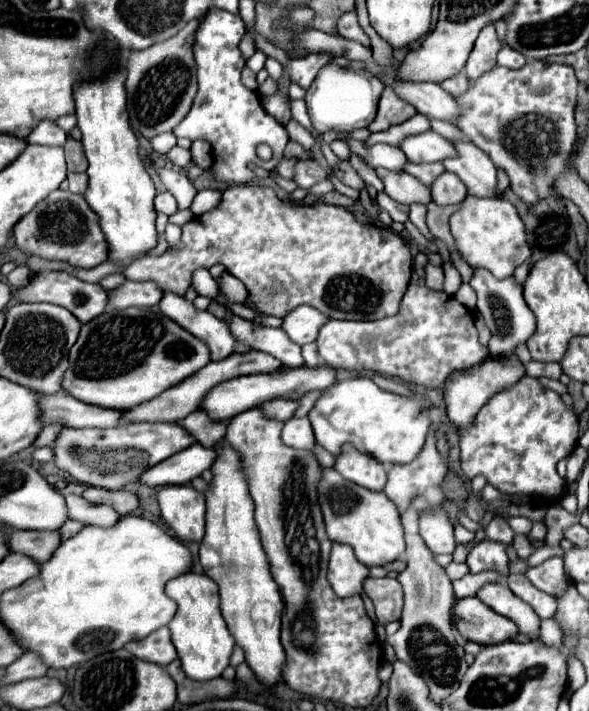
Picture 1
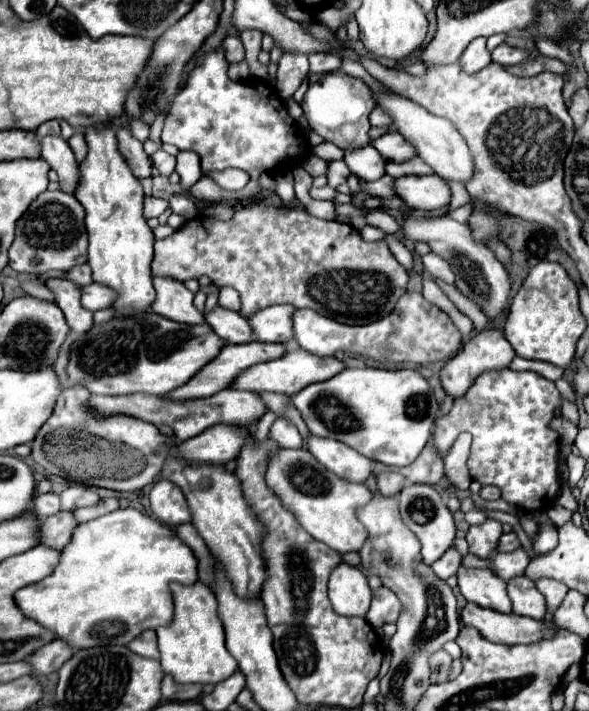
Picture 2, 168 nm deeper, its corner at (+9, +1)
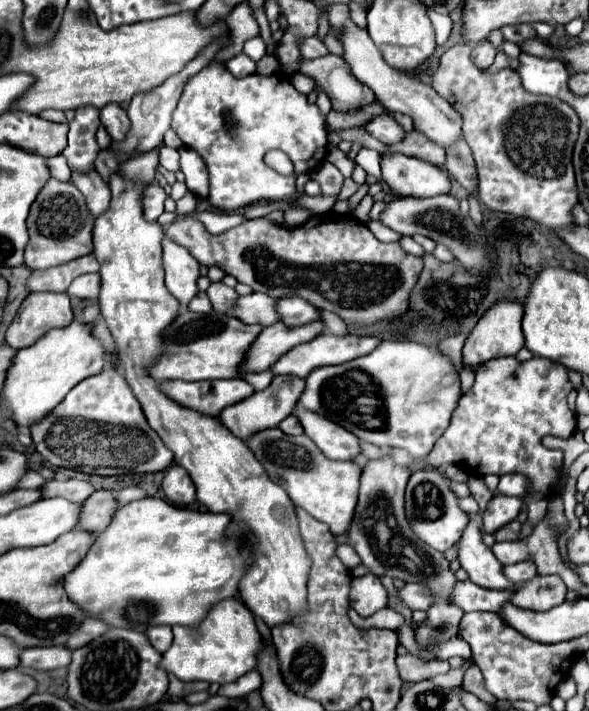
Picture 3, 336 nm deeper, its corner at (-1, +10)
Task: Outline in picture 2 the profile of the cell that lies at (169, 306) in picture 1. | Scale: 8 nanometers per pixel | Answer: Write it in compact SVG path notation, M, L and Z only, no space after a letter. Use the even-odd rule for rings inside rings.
M155 277L153 287L157 291L151 307L153 313L173 319L177 323L205 323L203 313L193 305L193 293L181 281L169 277Z

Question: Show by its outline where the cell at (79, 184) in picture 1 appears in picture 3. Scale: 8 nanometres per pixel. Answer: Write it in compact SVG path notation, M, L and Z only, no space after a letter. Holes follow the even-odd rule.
M61 154L47 158L47 166L49 166L51 176L55 176L57 180L69 180L71 178L71 170L69 170L69 166Z

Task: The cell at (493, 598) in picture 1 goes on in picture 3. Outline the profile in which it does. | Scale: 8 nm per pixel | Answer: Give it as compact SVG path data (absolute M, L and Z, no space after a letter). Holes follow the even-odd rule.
M469 520L463 536L457 542L457 560L469 574L469 580L491 590L513 588L503 576L503 566L481 540L483 532L475 520Z

